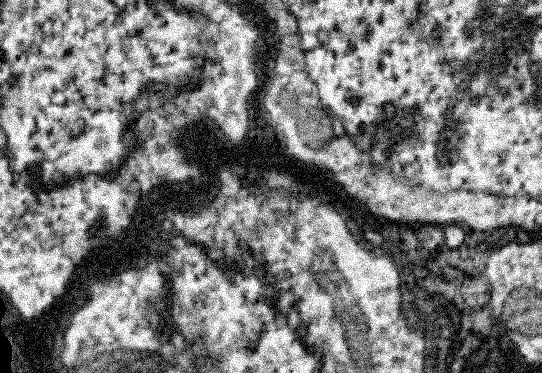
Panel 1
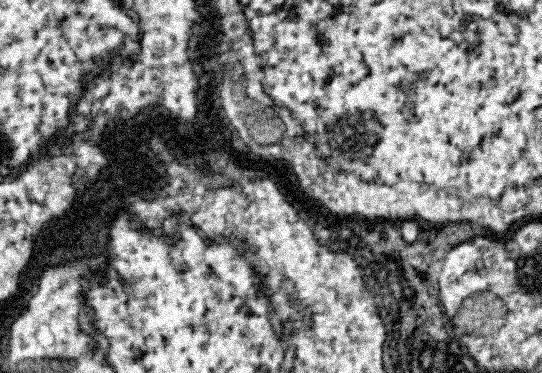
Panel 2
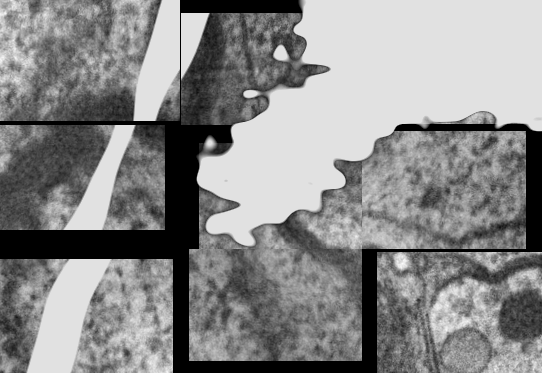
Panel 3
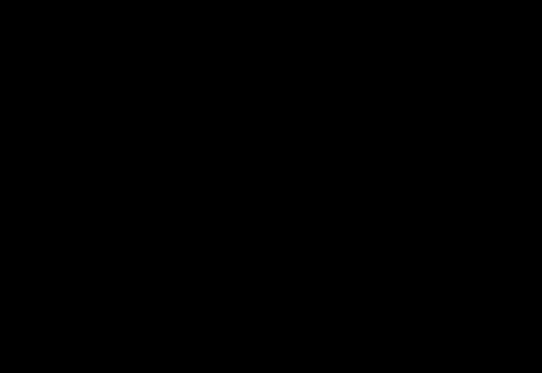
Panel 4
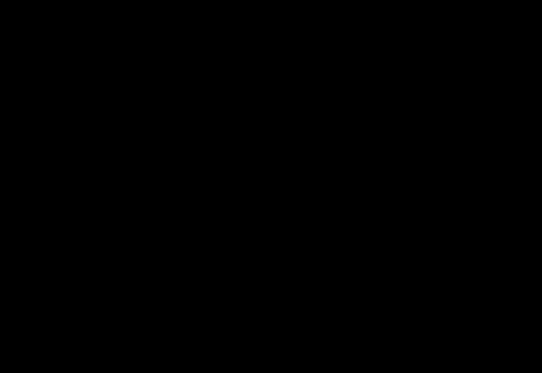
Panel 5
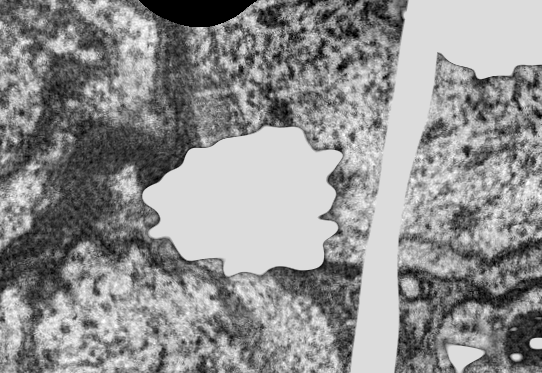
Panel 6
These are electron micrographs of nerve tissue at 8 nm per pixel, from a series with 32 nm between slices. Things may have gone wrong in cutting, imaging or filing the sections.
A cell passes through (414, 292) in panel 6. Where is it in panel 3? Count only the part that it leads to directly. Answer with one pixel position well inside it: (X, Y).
(403, 260)

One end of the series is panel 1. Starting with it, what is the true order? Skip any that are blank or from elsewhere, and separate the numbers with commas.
1, 2, 3, 6

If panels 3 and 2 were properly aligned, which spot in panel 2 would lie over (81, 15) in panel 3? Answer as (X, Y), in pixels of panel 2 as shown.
(109, 28)

